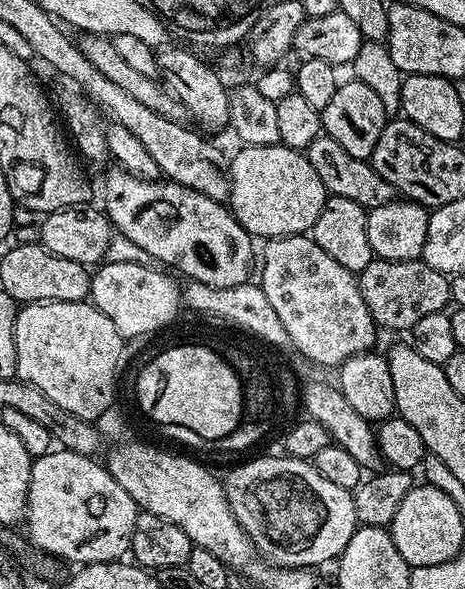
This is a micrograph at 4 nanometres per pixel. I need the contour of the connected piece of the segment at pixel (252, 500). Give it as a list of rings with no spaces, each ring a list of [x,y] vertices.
[[[285,453],[262,455],[231,469],[222,479],[226,500],[244,533],[254,543],[259,555],[273,566],[287,569],[318,569],[321,563],[337,560],[344,545],[352,541],[352,533],[360,524],[354,508],[354,496],[349,491],[332,485],[315,469],[313,462],[291,459]]]

